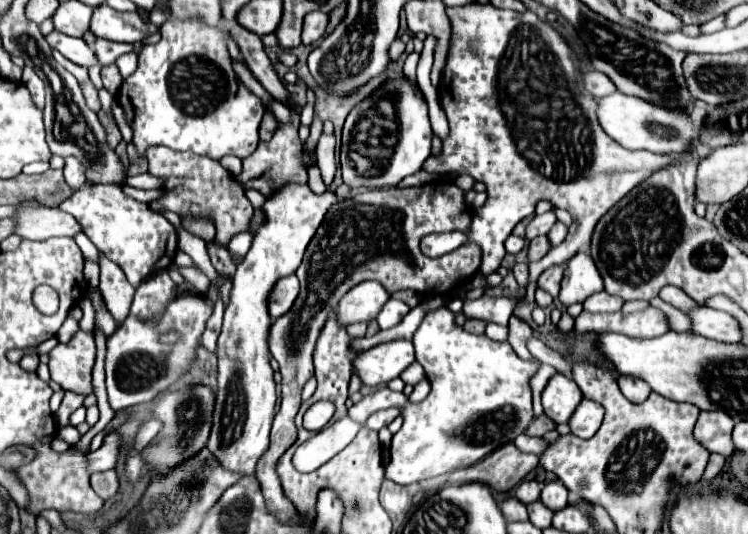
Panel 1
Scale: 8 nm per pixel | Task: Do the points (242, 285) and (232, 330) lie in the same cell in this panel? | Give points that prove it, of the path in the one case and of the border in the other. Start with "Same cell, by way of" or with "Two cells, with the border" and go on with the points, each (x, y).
Same cell, by way of (238, 323)

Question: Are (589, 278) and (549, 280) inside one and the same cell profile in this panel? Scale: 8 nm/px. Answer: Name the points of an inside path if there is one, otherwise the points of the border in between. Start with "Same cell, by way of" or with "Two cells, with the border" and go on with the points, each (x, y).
Two cells, with the border (557, 299), (560, 291), (560, 284), (565, 269), (567, 268), (567, 262)

